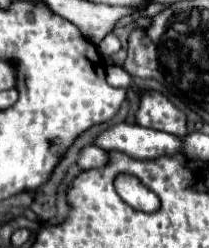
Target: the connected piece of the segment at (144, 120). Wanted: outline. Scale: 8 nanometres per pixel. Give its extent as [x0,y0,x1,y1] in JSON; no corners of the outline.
[137,93,187,135]

